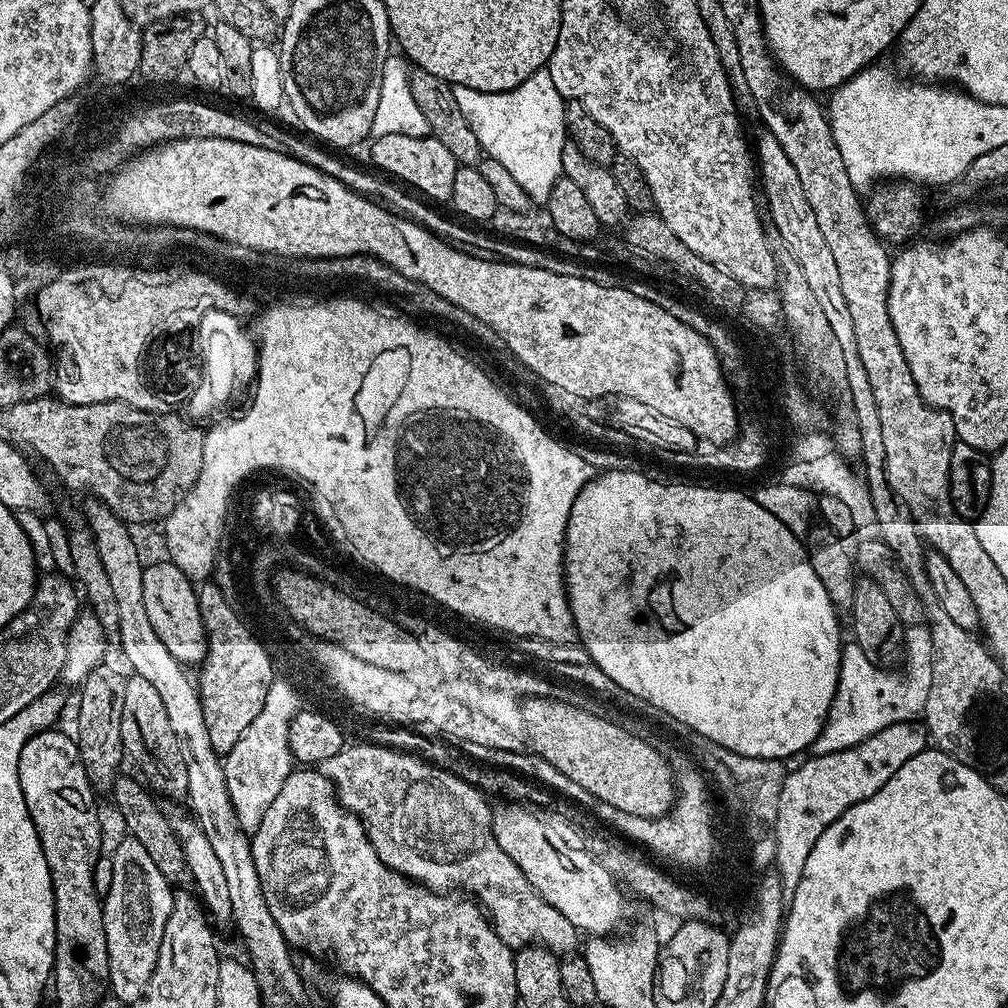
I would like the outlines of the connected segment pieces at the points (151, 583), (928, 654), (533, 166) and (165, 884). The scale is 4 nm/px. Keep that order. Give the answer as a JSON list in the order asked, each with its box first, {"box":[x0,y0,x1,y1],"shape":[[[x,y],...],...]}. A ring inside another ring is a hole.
[{"box":[144,563,208,666],"shape":[[[149,563],[144,570],[146,615],[150,617],[150,626],[154,626],[154,634],[162,638],[162,646],[170,650],[178,663],[185,666],[199,665],[208,652],[208,637],[204,634],[202,614],[198,610],[197,589],[193,581],[186,574],[182,574],[182,570],[178,570],[176,564],[163,563]]]},{"box":[811,631,933,755],"shape":[[[931,631],[916,632],[912,659],[903,657],[904,672],[900,673],[870,662],[870,658],[866,658],[866,654],[862,654],[862,650],[854,642],[845,643],[840,649],[840,674],[834,702],[818,738],[814,738],[811,755],[838,754],[840,750],[850,750],[866,742],[866,738],[886,730],[886,726],[917,719],[923,713],[926,698],[930,694],[933,662]]]},{"box":[454,71,566,205],"shape":[[[548,71],[535,72],[514,90],[505,92],[483,92],[457,84],[454,99],[466,114],[470,130],[478,134],[481,149],[502,162],[537,205],[547,205],[554,186],[564,176],[566,163],[566,101]]]},{"box":[102,834,174,1006],"shape":[[[131,834],[125,835],[125,840],[113,850],[110,863],[112,881],[102,896],[106,954],[110,962],[108,987],[115,999],[131,1006],[148,990],[148,983],[158,962],[158,954],[162,946],[162,934],[166,930],[166,918],[170,918],[174,888],[166,878],[162,878],[162,870],[158,870],[158,866],[154,866],[154,861],[150,858],[150,854],[146,854],[142,842],[138,842]]]}]

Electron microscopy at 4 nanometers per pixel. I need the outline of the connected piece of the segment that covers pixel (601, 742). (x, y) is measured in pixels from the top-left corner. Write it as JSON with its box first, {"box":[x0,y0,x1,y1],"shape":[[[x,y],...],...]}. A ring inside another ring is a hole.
{"box":[522,694,676,819],"shape":[[[548,694],[528,696],[525,701],[522,704],[522,726],[526,731],[527,743],[529,740],[532,743],[531,749],[546,762],[584,786],[594,794],[594,798],[608,802],[619,810],[648,819],[658,819],[671,813],[676,801],[676,783],[671,766],[665,753],[660,748],[656,749],[647,738],[630,733],[615,719],[607,720],[604,716],[595,716],[595,711],[567,704],[566,701]]]}

